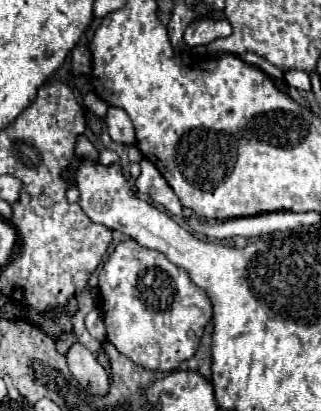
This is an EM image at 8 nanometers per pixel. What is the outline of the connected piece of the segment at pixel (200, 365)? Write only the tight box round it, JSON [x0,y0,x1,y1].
[177,322,213,378]

